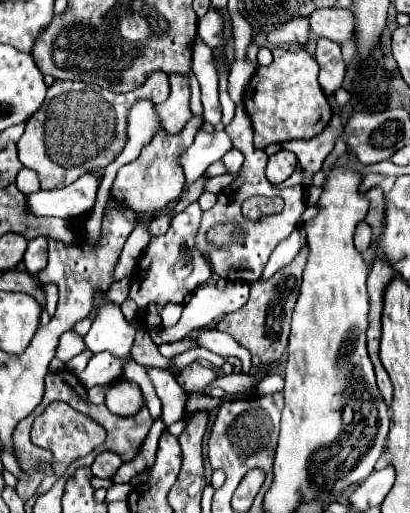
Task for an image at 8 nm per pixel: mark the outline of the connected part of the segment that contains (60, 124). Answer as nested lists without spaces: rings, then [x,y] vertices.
[[[154,72],[144,82],[144,86],[128,94],[114,94],[110,90],[88,86],[84,82],[56,80],[48,88],[44,106],[40,106],[40,110],[28,120],[26,132],[18,140],[18,158],[26,168],[38,174],[42,190],[58,190],[60,186],[70,186],[86,170],[106,168],[116,160],[128,140],[126,118],[136,98],[164,102],[168,94],[170,86],[164,72]]]

